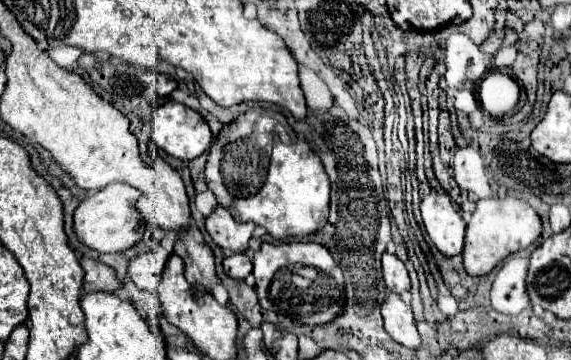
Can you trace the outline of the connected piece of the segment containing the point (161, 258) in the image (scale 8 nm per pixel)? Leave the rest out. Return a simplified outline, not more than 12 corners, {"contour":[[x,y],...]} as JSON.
{"contour":[[169,252],[139,254],[127,276],[137,288],[157,292]]}

